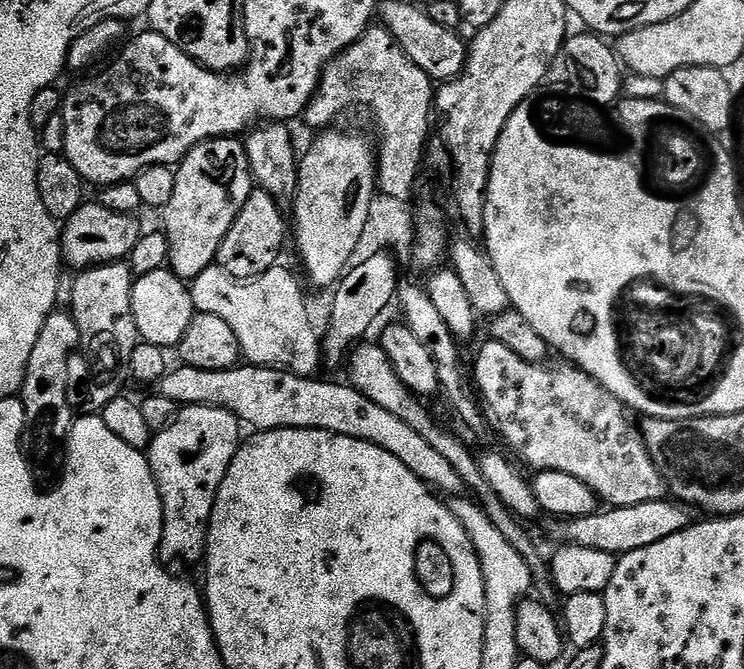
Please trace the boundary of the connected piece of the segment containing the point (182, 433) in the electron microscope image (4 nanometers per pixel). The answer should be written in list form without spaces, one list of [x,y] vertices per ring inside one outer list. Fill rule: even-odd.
[[[189,404],[177,411],[170,426],[151,437],[152,445],[146,448],[146,455],[164,511],[161,561],[185,560],[188,564],[199,565],[205,559],[208,523],[230,462],[234,462],[234,454],[240,449],[240,431],[242,425],[230,410]]]

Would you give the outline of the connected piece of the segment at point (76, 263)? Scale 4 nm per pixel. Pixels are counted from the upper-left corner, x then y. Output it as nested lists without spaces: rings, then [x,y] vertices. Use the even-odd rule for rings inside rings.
[[[86,202],[63,221],[60,233],[60,254],[65,265],[72,270],[97,268],[99,264],[124,262],[131,257],[136,243],[140,241],[142,227],[135,215],[118,214],[114,210],[106,210],[99,202]]]

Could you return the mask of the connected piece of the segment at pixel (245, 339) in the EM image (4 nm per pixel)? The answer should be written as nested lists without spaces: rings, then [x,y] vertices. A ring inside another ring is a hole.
[[[214,263],[190,282],[192,301],[197,312],[214,314],[234,330],[241,357],[247,363],[283,368],[285,372],[312,378],[317,375],[316,367],[322,364],[322,344],[318,336],[316,340],[300,289],[301,277],[297,276],[290,269],[277,266],[253,280],[239,280]]]

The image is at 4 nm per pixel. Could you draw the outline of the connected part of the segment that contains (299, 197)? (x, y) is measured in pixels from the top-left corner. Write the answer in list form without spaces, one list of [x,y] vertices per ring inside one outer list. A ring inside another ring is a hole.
[[[336,130],[321,131],[319,133],[319,135],[317,135],[320,137],[318,137],[317,140],[314,141],[313,144],[310,145],[309,148],[305,150],[305,152],[303,149],[302,155],[299,157],[299,160],[298,160],[298,167],[299,167],[300,173],[298,174],[298,186],[296,187],[296,198],[294,201],[294,207],[296,207],[296,248],[298,251],[300,251],[301,262],[304,263],[304,272],[305,273],[303,272],[303,275],[306,277],[306,280],[307,280],[306,275],[308,275],[308,280],[310,283],[313,284],[314,287],[316,287],[316,288],[328,288],[329,287],[328,289],[331,289],[333,287],[333,285],[335,285],[337,283],[337,281],[339,281],[340,277],[344,275],[343,267],[347,265],[350,254],[353,253],[354,246],[357,245],[358,238],[361,237],[362,230],[365,229],[366,216],[369,213],[371,200],[374,196],[377,195],[377,192],[378,192],[378,156],[377,156],[377,153],[374,151],[373,141],[371,144],[371,142],[368,141],[366,137],[355,136],[355,134],[352,132],[332,132],[332,131],[336,131]]]

